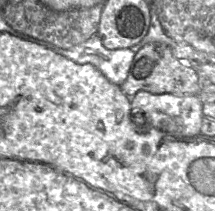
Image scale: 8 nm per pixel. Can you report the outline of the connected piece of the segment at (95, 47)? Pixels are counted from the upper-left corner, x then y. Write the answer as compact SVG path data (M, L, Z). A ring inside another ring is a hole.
M92 35L82 44L63 49L46 42L46 47L78 64L91 64L97 68L111 83L122 85L135 56L132 48L107 49L101 42L99 35Z

